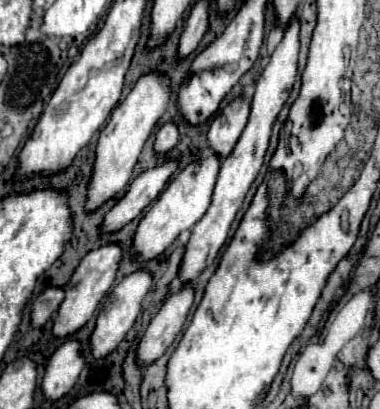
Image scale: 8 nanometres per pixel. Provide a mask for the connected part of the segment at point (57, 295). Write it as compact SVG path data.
M49 287L45 289L31 307L31 327L43 327L47 323L47 319L51 319L51 315L57 311L59 303L63 301L63 289L59 287Z

